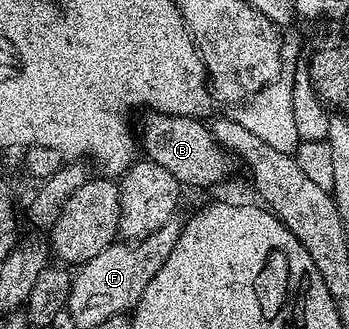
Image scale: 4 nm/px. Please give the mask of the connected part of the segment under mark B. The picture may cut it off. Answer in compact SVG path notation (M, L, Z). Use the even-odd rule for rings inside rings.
M149 111L141 119L139 127L139 145L144 158L163 165L182 185L189 183L193 187L213 187L225 179L225 166L230 156L224 147L218 145L212 130L205 127L200 118L191 115L168 115L158 111Z

